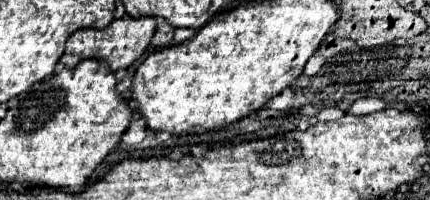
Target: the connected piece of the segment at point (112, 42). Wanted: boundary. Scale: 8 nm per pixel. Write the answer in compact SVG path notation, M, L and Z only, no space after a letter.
M124 16L120 20L114 20L110 26L106 26L104 30L94 30L94 28L84 28L84 30L76 30L68 42L66 42L66 52L60 58L60 62L66 68L74 68L80 60L84 58L96 58L96 60L104 60L108 62L108 66L116 72L120 68L128 68L132 62L136 62L148 48L152 36L156 32L156 18L154 16L144 16L144 18L132 18L132 16Z

